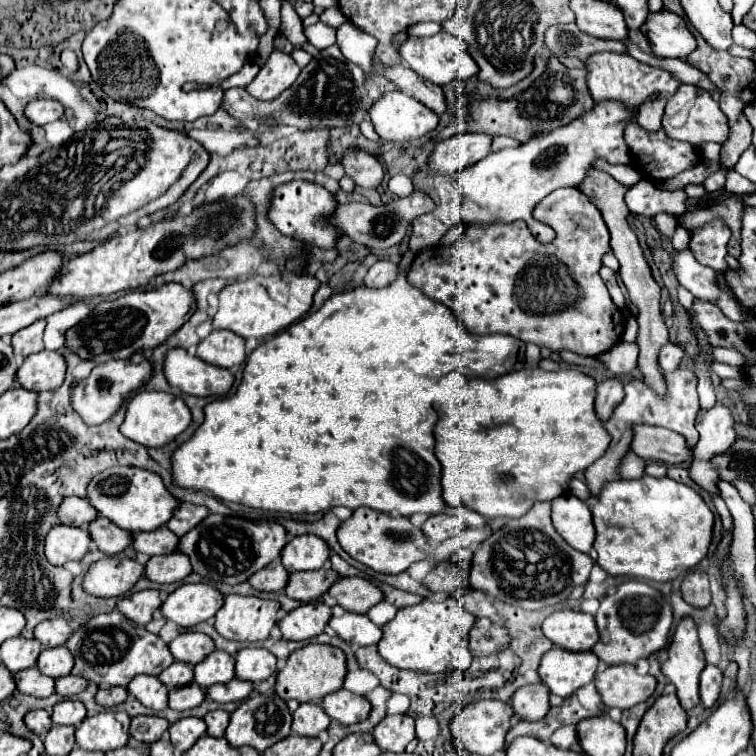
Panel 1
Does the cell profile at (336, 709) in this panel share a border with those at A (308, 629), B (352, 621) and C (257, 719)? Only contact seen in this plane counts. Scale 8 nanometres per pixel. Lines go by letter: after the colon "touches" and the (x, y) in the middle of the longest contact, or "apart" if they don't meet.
A: apart
B: apart
C: apart

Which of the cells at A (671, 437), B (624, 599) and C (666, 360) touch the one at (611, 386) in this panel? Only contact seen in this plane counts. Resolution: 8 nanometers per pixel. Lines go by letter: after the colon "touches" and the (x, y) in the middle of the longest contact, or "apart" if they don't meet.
A: apart
B: apart
C: apart

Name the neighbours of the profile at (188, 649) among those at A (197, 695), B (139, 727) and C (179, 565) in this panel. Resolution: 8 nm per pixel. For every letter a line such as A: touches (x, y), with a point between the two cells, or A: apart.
A: apart
B: apart
C: apart

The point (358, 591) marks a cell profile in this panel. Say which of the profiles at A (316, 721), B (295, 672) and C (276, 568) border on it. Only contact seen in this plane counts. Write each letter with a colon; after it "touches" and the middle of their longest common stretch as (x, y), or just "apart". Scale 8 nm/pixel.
A: apart
B: apart
C: apart

